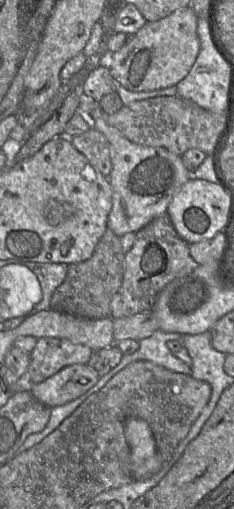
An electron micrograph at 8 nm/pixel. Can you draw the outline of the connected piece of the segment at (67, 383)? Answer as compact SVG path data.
M88 363L72 364L35 385L30 393L49 408L64 405L83 395L99 380Z

